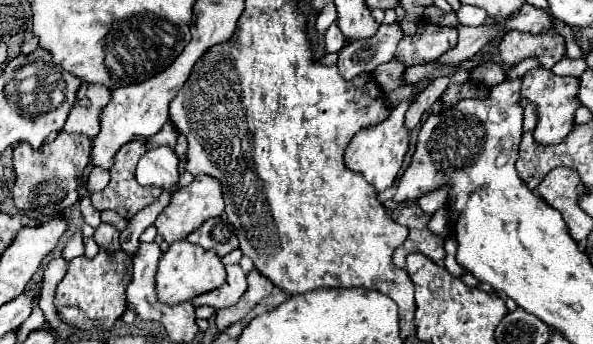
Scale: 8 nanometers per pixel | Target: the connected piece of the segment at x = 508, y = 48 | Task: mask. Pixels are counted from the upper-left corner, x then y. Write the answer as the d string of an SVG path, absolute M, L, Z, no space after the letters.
M509 31L499 43L499 55L507 65L517 65L523 59L537 57L543 67L551 69L565 55L565 39L555 31L535 35Z

